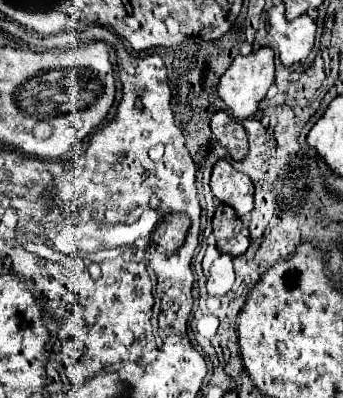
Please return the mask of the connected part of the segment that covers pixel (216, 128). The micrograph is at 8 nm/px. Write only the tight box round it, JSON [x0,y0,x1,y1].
[210,110,248,160]

